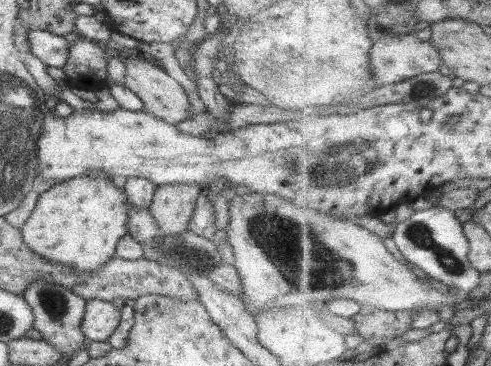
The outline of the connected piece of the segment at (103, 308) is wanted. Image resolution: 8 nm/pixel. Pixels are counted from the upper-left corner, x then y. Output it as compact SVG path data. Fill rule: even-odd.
M98 299L85 301L81 331L86 342L107 342L111 332L118 326L119 310L111 302Z

